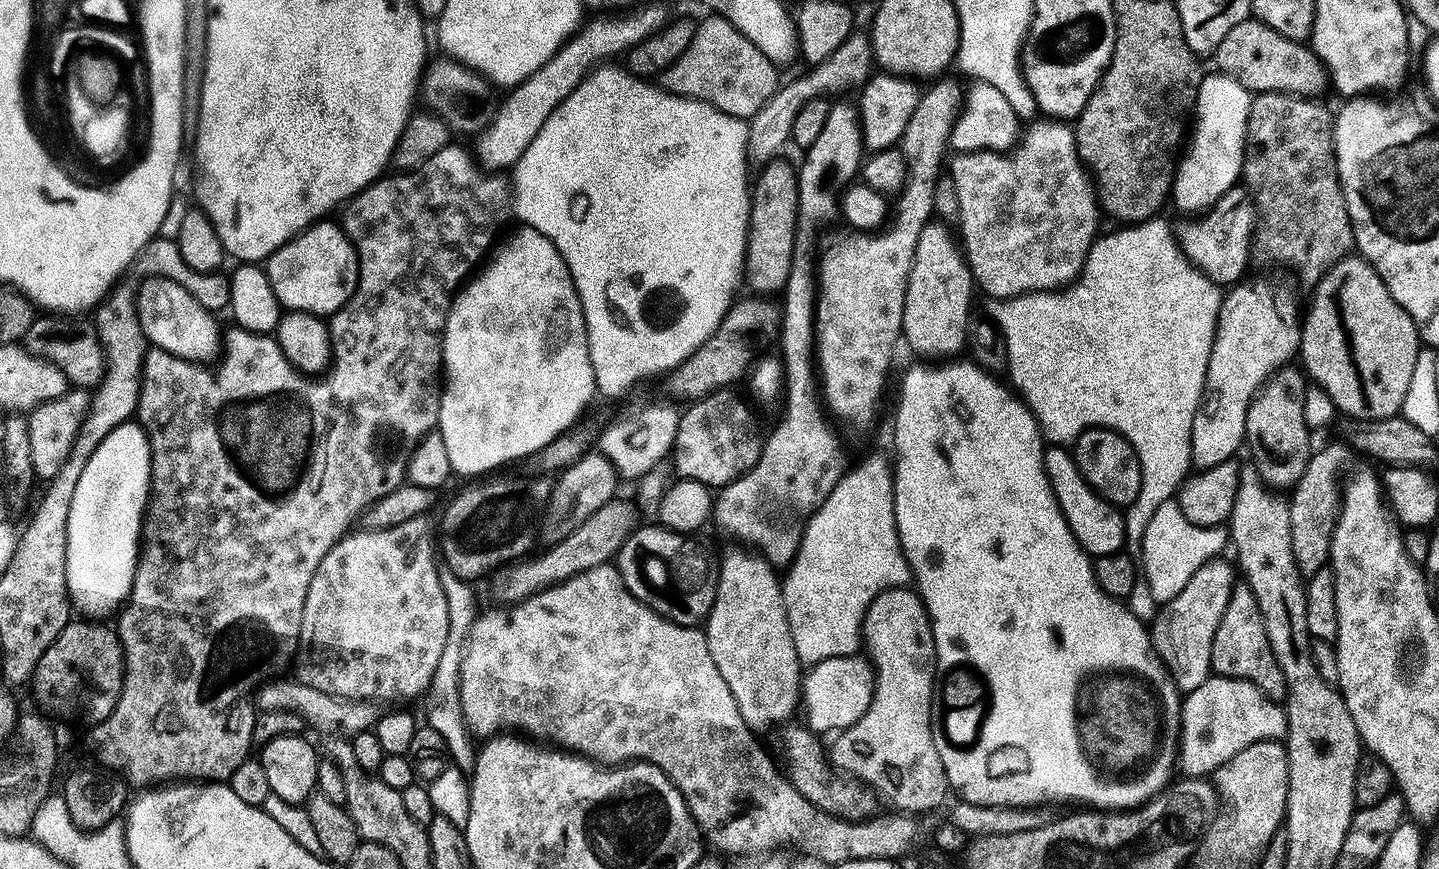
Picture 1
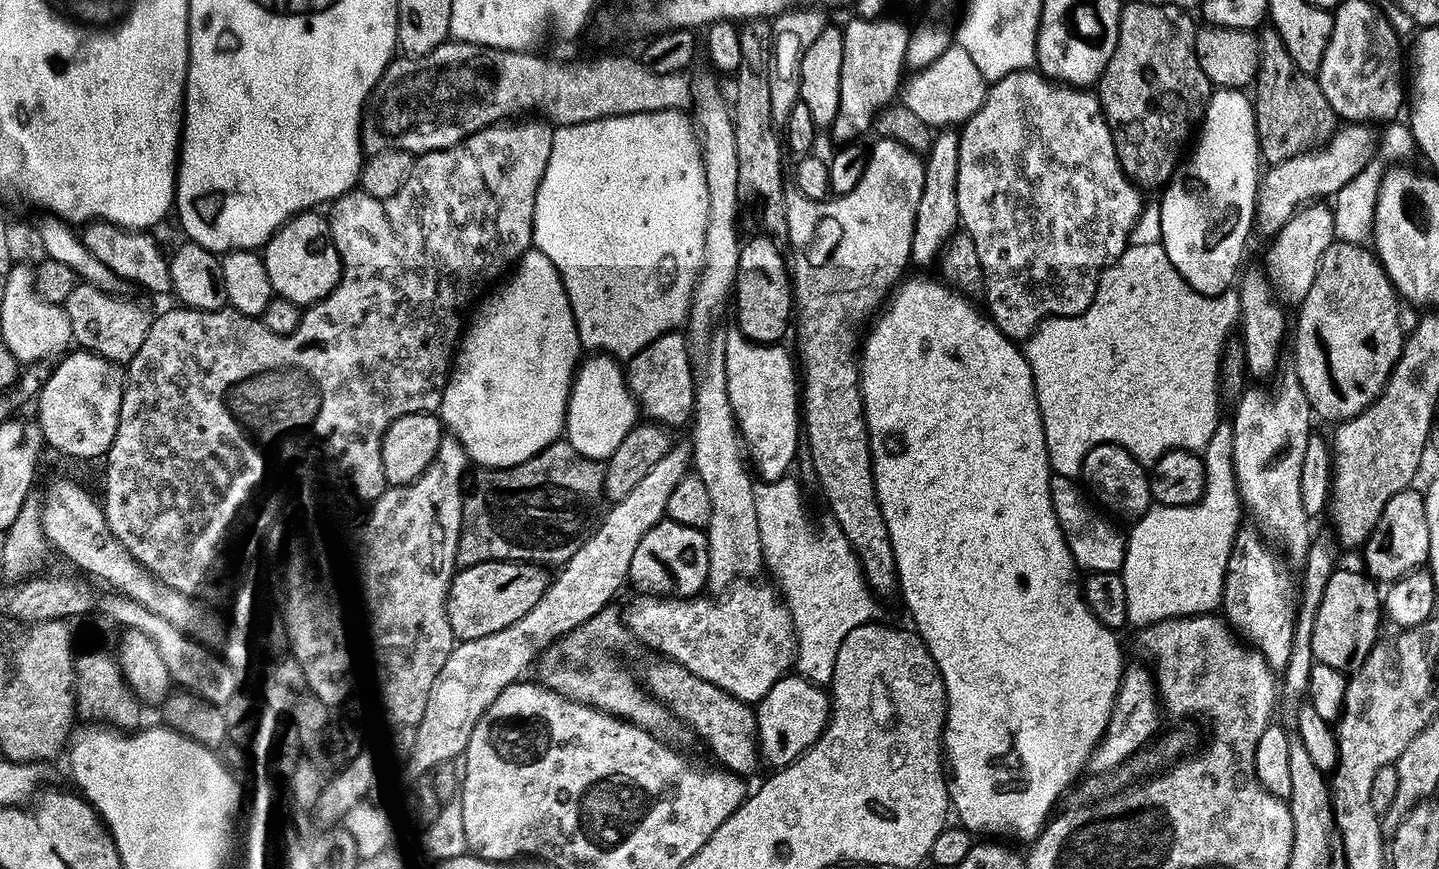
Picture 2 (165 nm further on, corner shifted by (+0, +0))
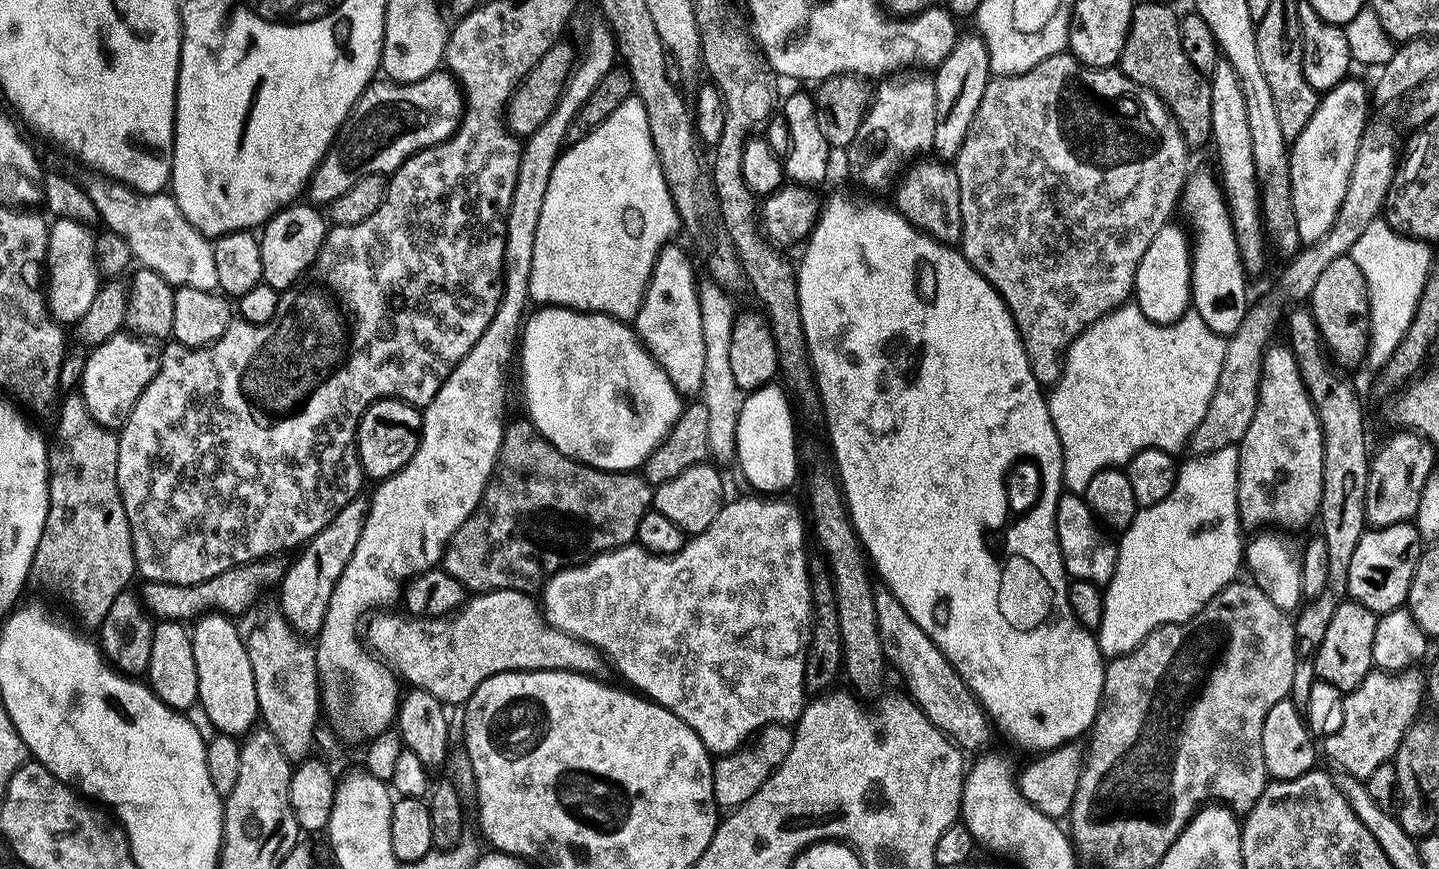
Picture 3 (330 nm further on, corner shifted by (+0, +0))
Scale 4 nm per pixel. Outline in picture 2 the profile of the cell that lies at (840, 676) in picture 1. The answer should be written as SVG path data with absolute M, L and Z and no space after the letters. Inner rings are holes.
M785 674L778 682L774 682L774 686L765 694L763 700L755 705L754 711L760 755L765 761L768 759L770 763L776 764L772 766L781 769L793 764L824 733L830 719L830 696L821 685L814 684L799 674Z

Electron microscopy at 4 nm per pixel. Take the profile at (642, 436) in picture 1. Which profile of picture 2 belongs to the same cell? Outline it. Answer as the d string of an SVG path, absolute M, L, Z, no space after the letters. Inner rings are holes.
M673 330L662 334L650 346L631 357L626 364L628 388L635 396L641 413L649 421L673 426L687 425L692 418L692 409L696 407L696 386L694 383L694 360L688 357L688 344Z

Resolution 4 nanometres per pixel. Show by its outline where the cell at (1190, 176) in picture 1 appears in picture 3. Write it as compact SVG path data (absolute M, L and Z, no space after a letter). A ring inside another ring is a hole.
M1193 171L1185 180L1180 204L1190 214L1190 220L1197 230L1196 236L1194 232L1190 254L1191 307L1210 330L1228 338L1242 324L1250 307L1250 299L1246 292L1248 275L1241 264L1223 189L1213 173Z

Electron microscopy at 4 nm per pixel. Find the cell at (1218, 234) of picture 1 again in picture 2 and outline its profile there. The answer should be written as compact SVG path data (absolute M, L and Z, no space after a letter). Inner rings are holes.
M1359 123L1337 127L1336 131L1315 150L1301 152L1289 160L1273 164L1263 173L1257 190L1255 227L1267 238L1275 237L1277 232L1290 222L1301 206L1321 198L1332 198L1346 182L1353 180L1374 160L1374 148L1364 141L1364 132ZM1317 151L1317 152L1316 152ZM1328 196L1328 197L1324 197Z

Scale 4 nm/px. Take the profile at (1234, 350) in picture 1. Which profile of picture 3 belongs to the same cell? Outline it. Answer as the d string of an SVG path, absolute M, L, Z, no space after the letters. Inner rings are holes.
M1349 78L1338 86L1320 96L1320 104L1314 110L1310 122L1306 122L1306 130L1291 141L1288 161L1290 162L1290 182L1294 198L1294 218L1298 218L1298 234L1301 245L1314 243L1324 238L1338 215L1339 207L1346 196L1347 183L1350 182L1351 170L1354 169L1355 152L1363 130L1370 121L1370 92L1360 80Z

